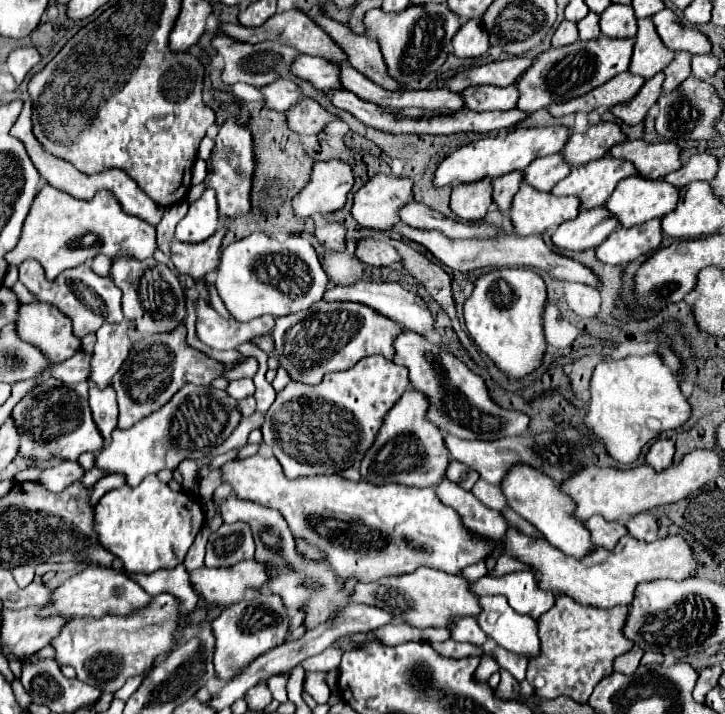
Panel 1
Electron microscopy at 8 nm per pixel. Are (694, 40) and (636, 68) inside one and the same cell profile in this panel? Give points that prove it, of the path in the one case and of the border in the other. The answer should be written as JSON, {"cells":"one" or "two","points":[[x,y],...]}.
{"cells":"two","points":[[651,17],[652,25],[655,25],[656,33],[659,35],[659,38],[663,40],[663,44],[667,46],[668,49],[674,50],[676,53]]}

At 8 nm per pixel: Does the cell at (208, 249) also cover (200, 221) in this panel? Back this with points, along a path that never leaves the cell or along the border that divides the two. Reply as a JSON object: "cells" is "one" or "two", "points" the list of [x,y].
{"cells":"two","points":[[176,241],[184,243],[203,242],[203,240],[207,240],[207,238],[210,238],[218,230],[218,227],[220,225]]}

